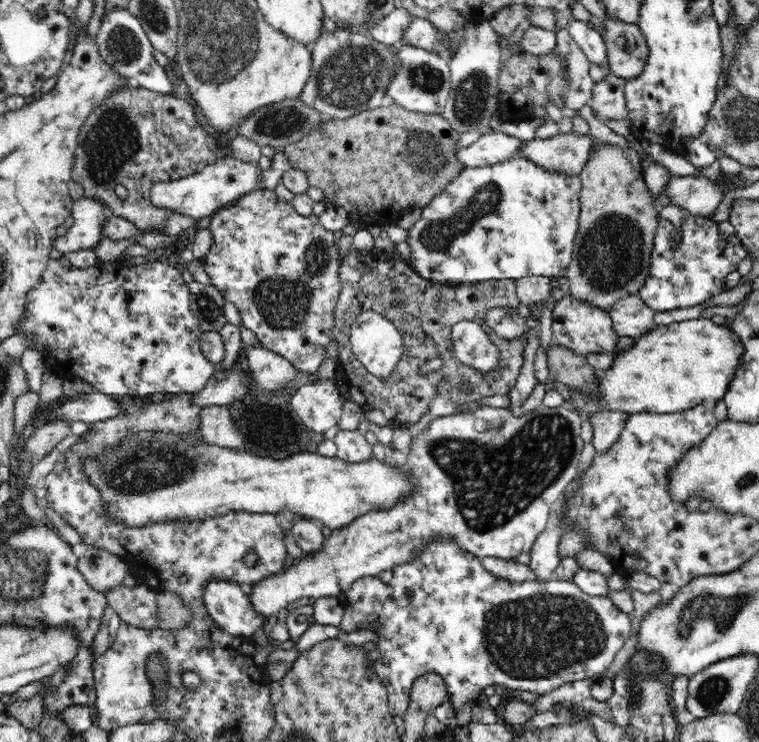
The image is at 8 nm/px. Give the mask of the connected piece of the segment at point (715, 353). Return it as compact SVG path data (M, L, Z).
M704 317L656 326L634 340L629 350L613 357L607 370L596 370L594 395L566 387L571 391L571 411L580 417L585 443L593 438L591 416L600 411L668 414L684 412L704 402L715 404L725 396L743 354L743 345L732 329Z

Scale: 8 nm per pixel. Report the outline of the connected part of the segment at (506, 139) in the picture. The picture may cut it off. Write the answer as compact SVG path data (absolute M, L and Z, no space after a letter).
M504 133L483 134L467 147L455 150L458 165L462 170L492 166L516 157L523 142Z

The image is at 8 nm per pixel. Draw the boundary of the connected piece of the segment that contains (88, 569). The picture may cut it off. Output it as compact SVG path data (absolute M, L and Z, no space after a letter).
M89 546L84 556L77 560L77 565L86 582L103 593L124 582L129 564L107 550Z

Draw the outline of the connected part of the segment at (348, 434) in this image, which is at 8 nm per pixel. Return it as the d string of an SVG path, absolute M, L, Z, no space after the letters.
M360 429L341 430L333 438L337 446L337 458L350 464L360 464L374 458L372 445L366 441Z

